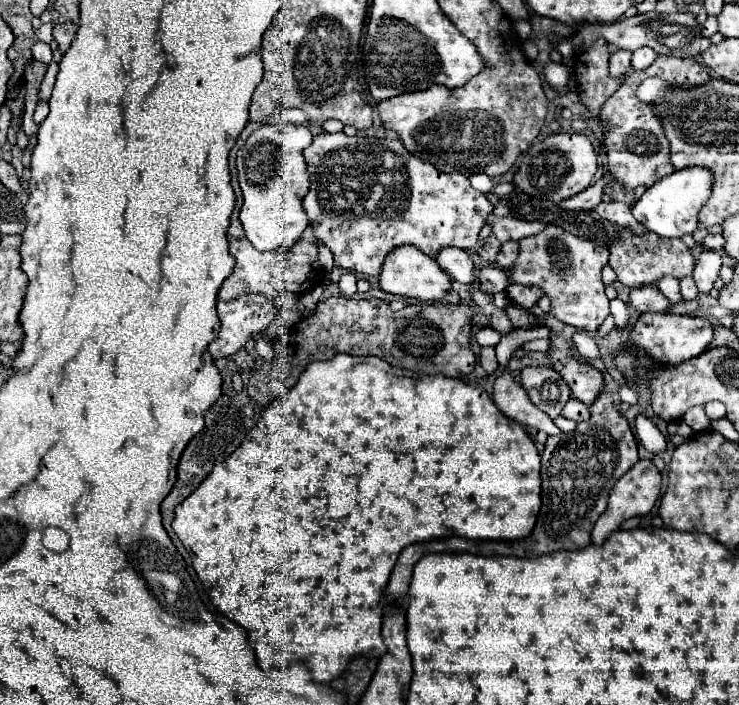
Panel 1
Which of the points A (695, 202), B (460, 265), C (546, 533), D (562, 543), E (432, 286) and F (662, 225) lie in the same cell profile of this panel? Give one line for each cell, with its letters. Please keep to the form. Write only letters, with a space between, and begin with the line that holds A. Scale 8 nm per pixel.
A F
B
C D
E

